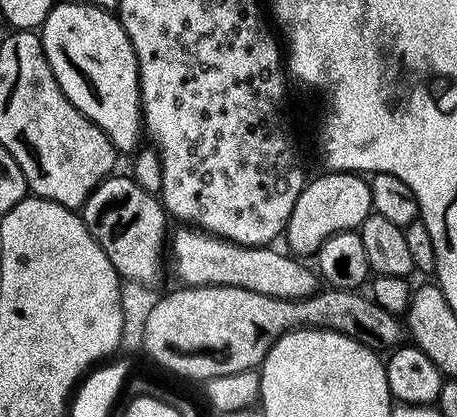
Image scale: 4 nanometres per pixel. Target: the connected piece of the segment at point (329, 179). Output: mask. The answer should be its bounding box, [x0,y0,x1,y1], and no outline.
[285,170,373,258]

